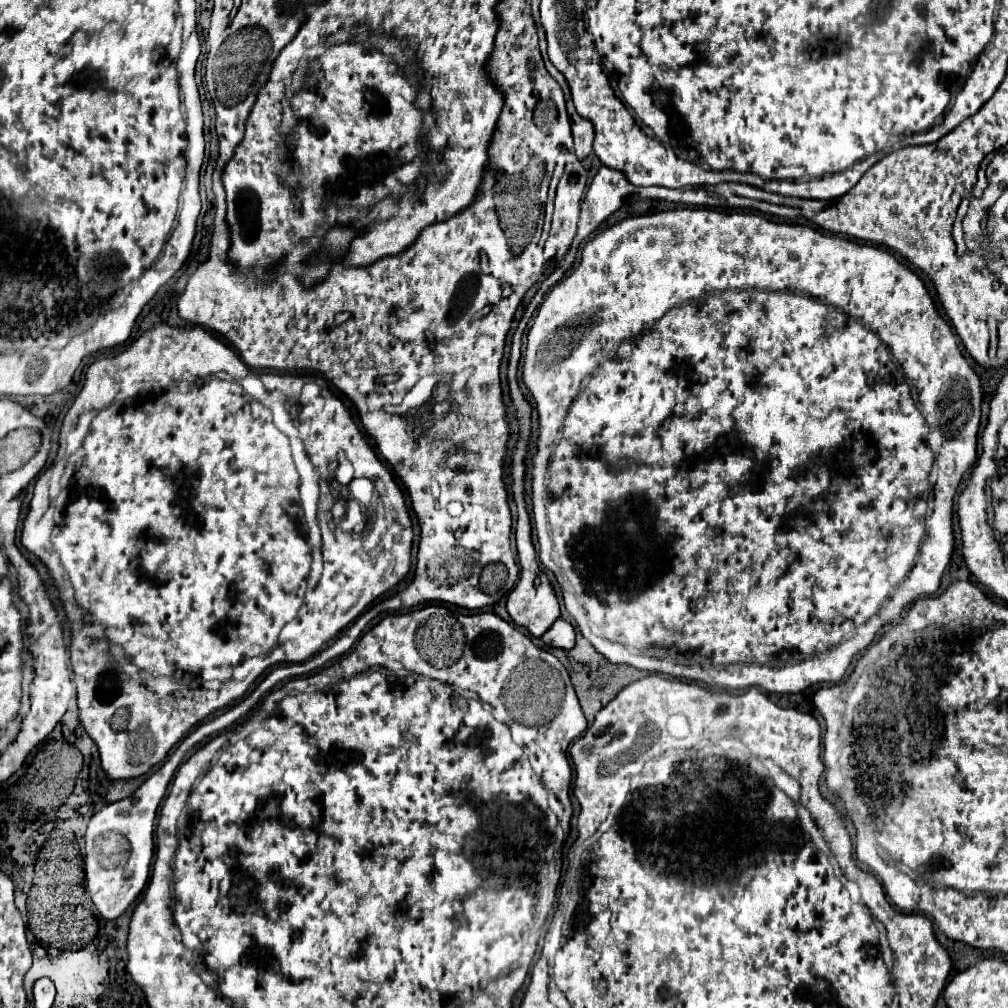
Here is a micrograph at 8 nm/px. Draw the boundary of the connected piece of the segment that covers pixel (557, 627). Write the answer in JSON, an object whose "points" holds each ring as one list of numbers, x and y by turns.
{"points":[[556,620,554,626,542,636,542,640,550,646,556,646,556,648,562,648,562,650,570,650,574,648,574,638,576,638,576,632,572,628,570,622,566,620]]}

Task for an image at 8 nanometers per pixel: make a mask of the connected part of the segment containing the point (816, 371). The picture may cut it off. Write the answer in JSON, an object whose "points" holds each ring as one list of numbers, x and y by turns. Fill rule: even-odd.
{"points":[[684,207,648,214,648,216,626,218,600,232,596,238,592,238,582,250,580,266,562,282,558,282,540,304,526,340,522,382,532,394,538,410,538,444,536,444,538,452,532,456,532,466,534,466,532,501,534,524,540,544,538,550,540,562,546,568,550,568,554,574,556,574,556,566,560,566,556,579,558,578,560,582,566,610,576,620,582,636,588,638,592,646,612,664,628,664,638,670,662,672,680,680,704,682,710,690,738,692,750,686,760,686,762,690,774,694,796,694,814,684,840,682,854,656,860,654,864,648,868,648,874,642,876,634,886,624,900,622,906,606,910,606,914,600,922,596,932,596,940,588,940,578,954,550,952,498,956,496,964,474,970,470,970,466,976,460,976,434,980,426,982,382,968,364,968,360,964,358,964,354,960,352,952,328,936,310,936,304,922,278,916,272,912,272,908,266,904,266,900,260,896,260,896,256,886,248,858,244,834,234,824,234,808,224,772,222,760,214,728,213,709,208],[732,288,760,288,762,292,732,290],[772,290,802,290,814,298,800,296,794,292,772,292],[917,400,920,402,922,412,928,416,929,428,924,416,918,410],[864,446,870,446,874,450,874,460,870,460,856,474,856,470,848,466,848,458,852,458,856,450,864,450],[924,518,926,538,922,542,922,552,918,554,920,540,924,536,922,534]]}

